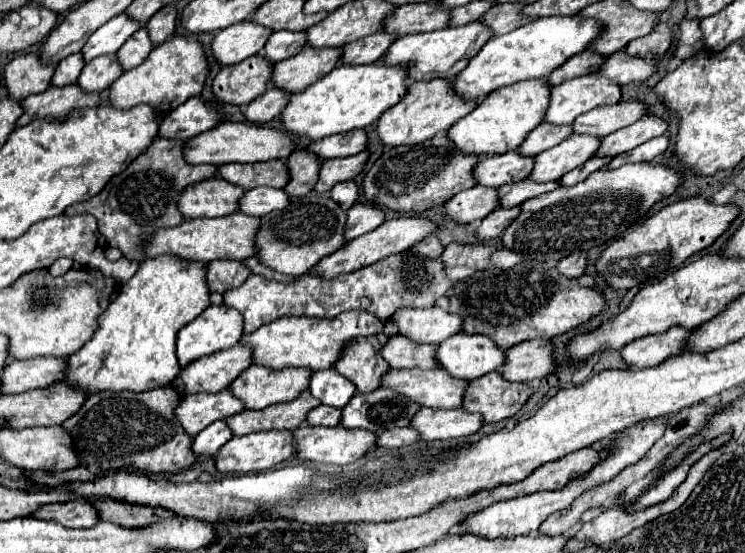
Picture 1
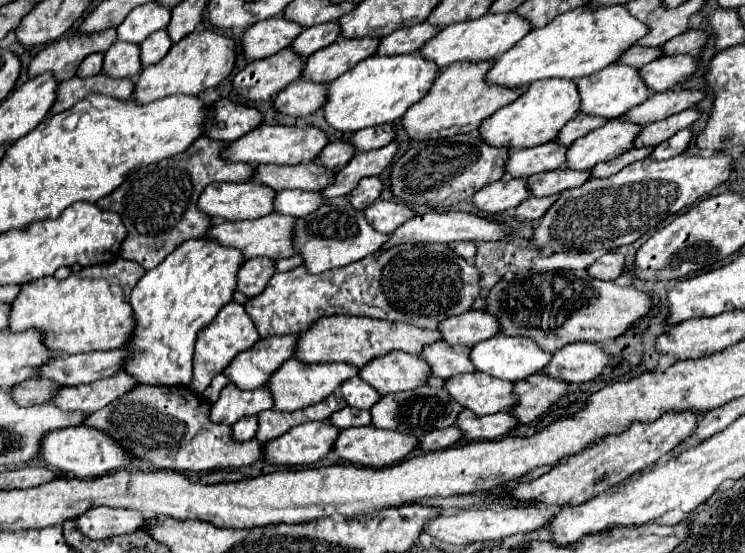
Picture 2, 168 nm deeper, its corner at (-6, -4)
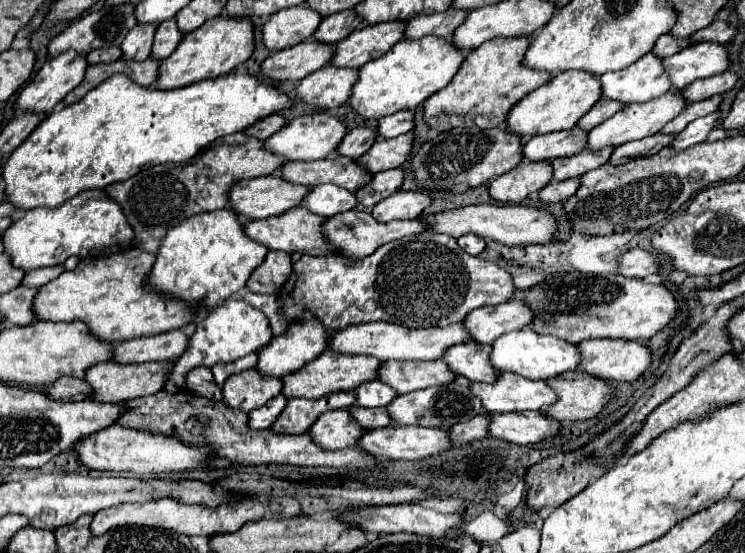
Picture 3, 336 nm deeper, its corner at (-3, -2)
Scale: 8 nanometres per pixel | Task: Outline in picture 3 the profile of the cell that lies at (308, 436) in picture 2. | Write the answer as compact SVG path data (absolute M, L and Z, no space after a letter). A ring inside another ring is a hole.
M349 410L325 412L321 414L321 418L317 418L317 422L309 430L313 440L327 450L357 446L357 442L361 440L361 434L365 432L367 430L363 426L357 426L357 422L353 422L353 416L349 414Z

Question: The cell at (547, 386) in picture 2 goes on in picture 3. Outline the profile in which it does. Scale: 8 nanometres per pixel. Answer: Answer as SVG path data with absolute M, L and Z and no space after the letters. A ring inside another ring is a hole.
M585 372L561 374L561 378L551 378L547 384L557 392L559 398L557 404L549 408L547 416L559 422L595 418L615 392L609 382Z

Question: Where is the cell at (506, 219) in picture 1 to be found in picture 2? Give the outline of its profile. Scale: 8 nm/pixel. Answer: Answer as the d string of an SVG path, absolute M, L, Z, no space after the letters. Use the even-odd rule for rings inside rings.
M530 196L526 198L514 212L514 218L518 222L536 222L544 216L544 212L550 208L550 204L556 200L558 196L546 196L546 198L536 198Z

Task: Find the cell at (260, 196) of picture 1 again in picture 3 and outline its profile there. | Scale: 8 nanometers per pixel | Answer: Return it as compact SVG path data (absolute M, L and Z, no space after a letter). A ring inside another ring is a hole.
M335 184L315 186L303 200L305 208L309 208L311 212L325 216L325 218L353 210L353 208L357 208L357 204L359 202L353 192L349 192L341 186L335 186Z

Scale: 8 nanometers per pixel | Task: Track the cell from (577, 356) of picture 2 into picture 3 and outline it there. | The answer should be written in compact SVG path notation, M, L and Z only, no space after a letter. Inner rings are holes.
M593 338L579 344L581 368L579 372L593 374L605 380L633 382L651 364L653 352L649 346L637 340L615 340L615 338Z

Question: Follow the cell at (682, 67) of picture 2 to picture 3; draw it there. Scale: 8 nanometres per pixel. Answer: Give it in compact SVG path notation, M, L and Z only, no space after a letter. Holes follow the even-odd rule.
M699 42L665 58L665 68L675 88L685 88L695 80L721 74L729 68L729 50L719 42Z

